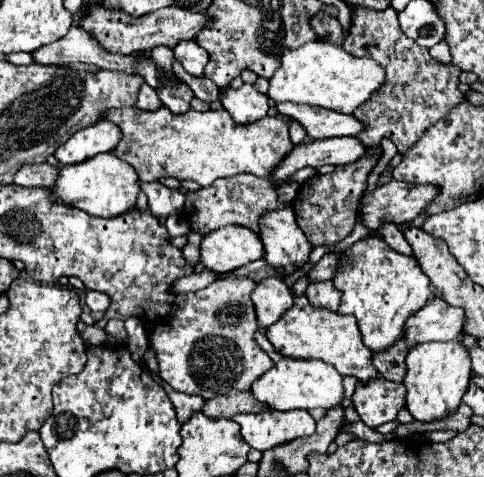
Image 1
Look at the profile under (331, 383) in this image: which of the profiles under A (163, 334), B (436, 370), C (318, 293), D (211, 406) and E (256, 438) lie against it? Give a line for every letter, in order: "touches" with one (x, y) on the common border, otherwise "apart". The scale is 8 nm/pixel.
A: touches (266, 354)
B: apart
C: apart
D: touches (259, 400)
E: touches (289, 410)

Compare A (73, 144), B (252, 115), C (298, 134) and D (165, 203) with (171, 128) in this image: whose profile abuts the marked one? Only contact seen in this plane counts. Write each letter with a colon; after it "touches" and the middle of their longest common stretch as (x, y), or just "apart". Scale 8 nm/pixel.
A: touches (119, 128)
B: touches (239, 121)
C: touches (289, 131)
D: touches (149, 181)

